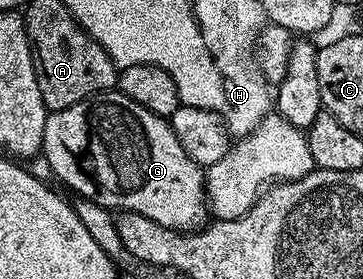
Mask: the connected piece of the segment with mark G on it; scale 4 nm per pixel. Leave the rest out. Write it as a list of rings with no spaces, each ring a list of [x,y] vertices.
[[[121,91],[96,93],[85,97],[67,109],[56,109],[46,114],[41,156],[46,157],[50,169],[72,189],[79,198],[94,200],[111,211],[139,212],[164,227],[194,231],[208,221],[206,174],[180,147],[169,120],[157,117],[148,107],[140,107]]]

